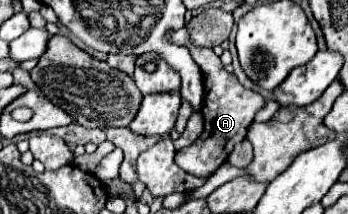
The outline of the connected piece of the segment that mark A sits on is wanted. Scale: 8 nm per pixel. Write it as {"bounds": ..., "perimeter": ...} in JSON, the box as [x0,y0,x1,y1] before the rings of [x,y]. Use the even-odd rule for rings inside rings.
{"bounds":[170,27,266,177],"perimeter":[[[186,27],[172,31],[170,41],[178,43],[178,45],[186,45],[190,49],[190,55],[194,57],[196,65],[202,69],[202,77],[204,77],[204,107],[202,107],[204,131],[190,147],[176,153],[176,163],[190,175],[210,175],[212,177],[216,173],[216,169],[228,159],[230,149],[246,137],[248,125],[254,121],[256,111],[266,103],[266,99],[262,95],[258,95],[256,91],[242,87],[234,73],[224,71],[220,57],[216,57],[216,53],[212,49],[196,47],[190,41],[190,31]]]}

